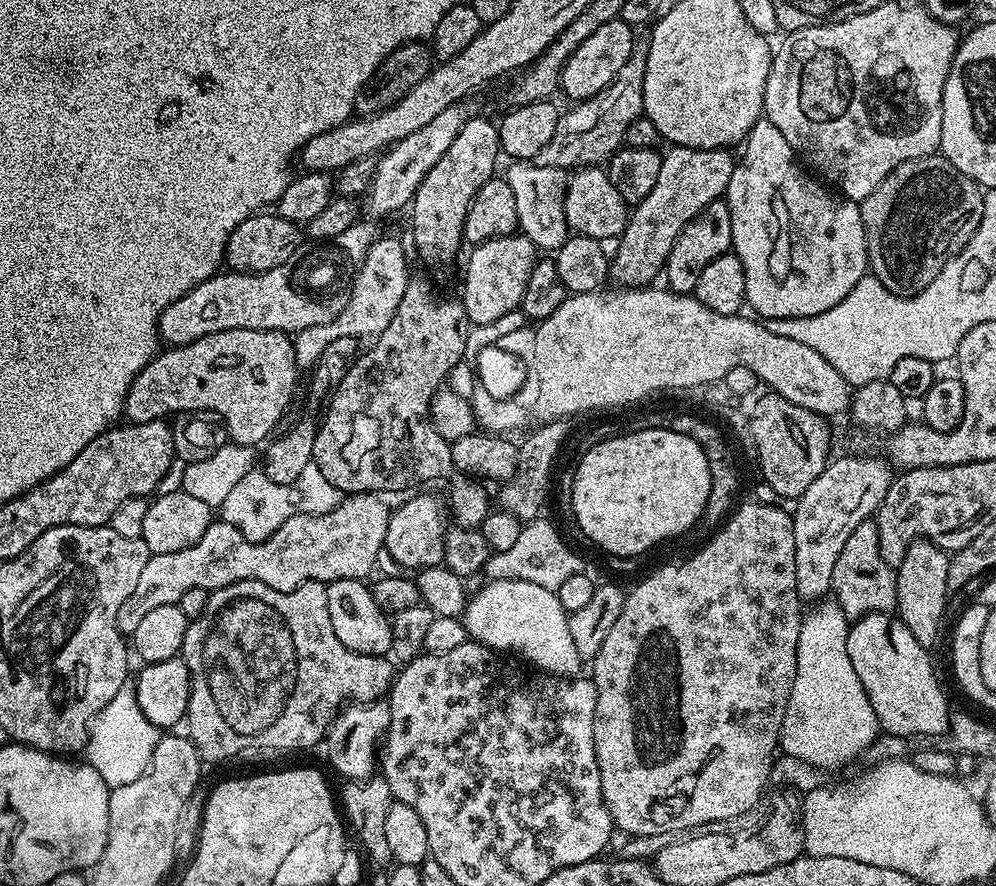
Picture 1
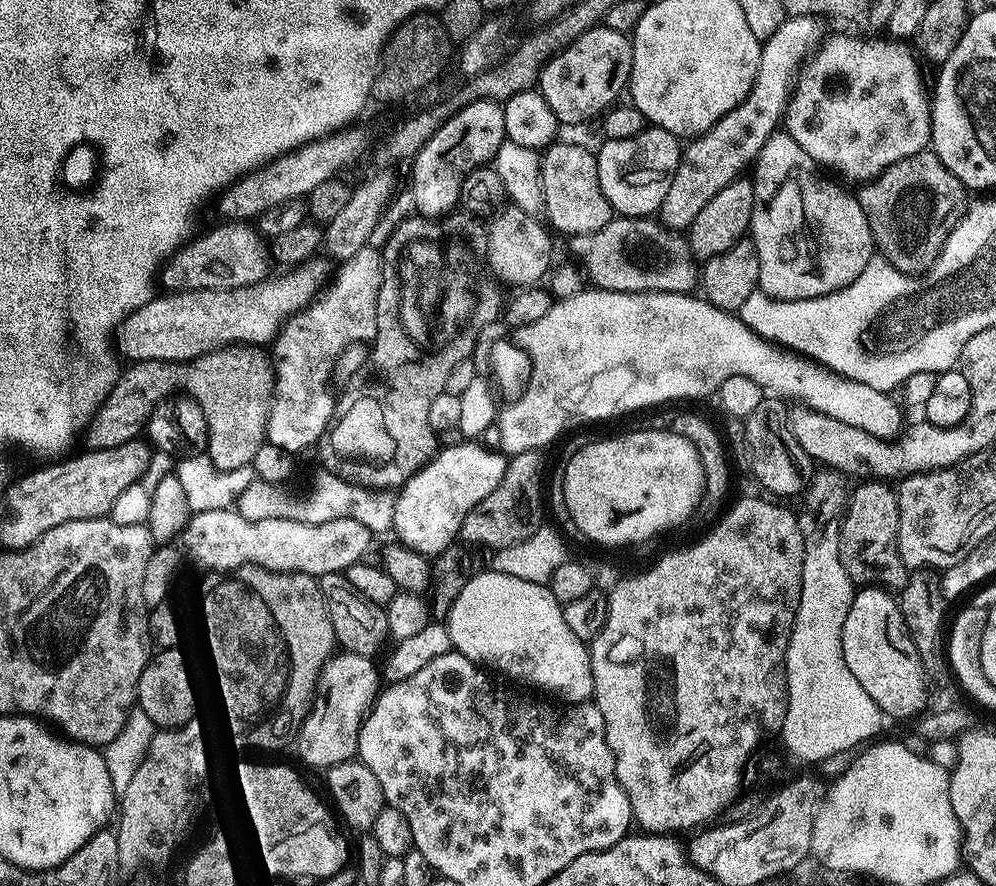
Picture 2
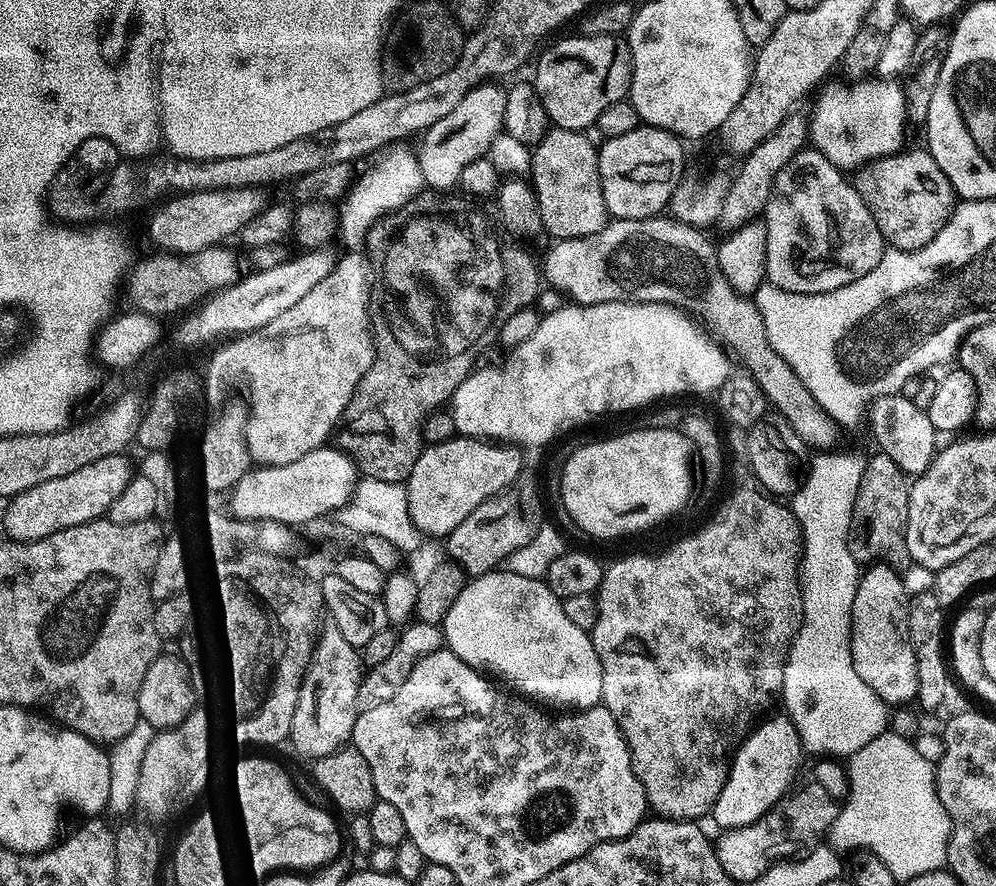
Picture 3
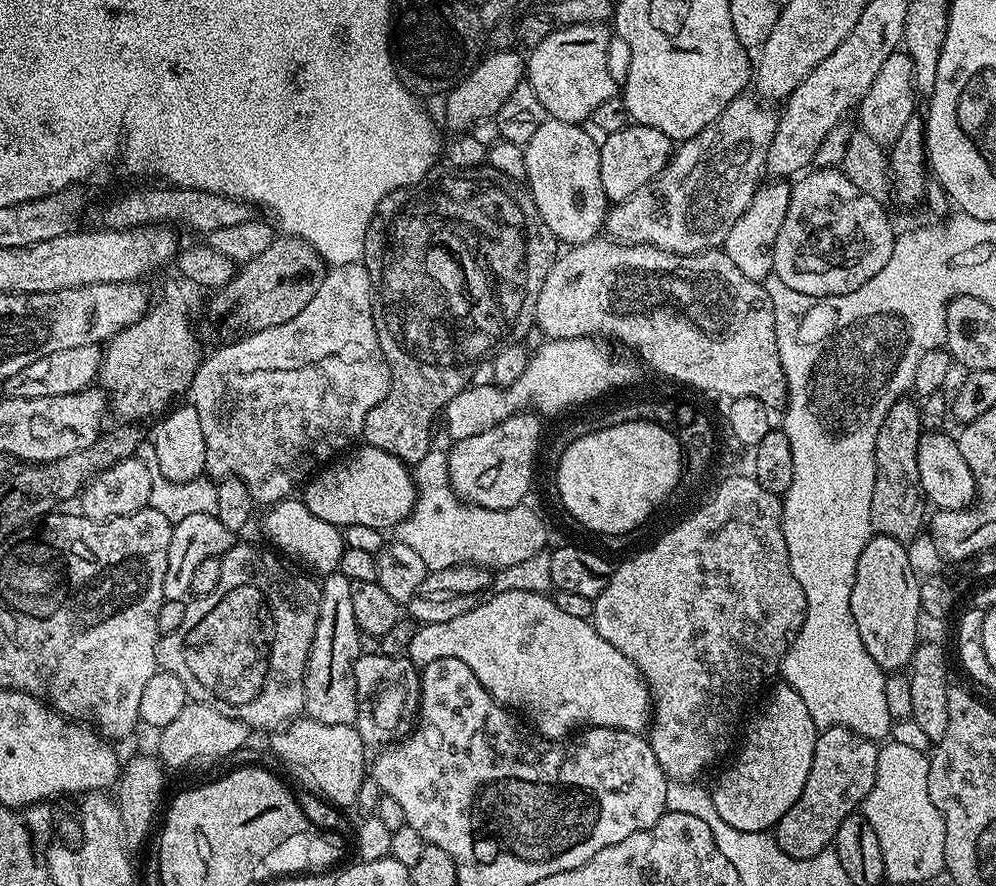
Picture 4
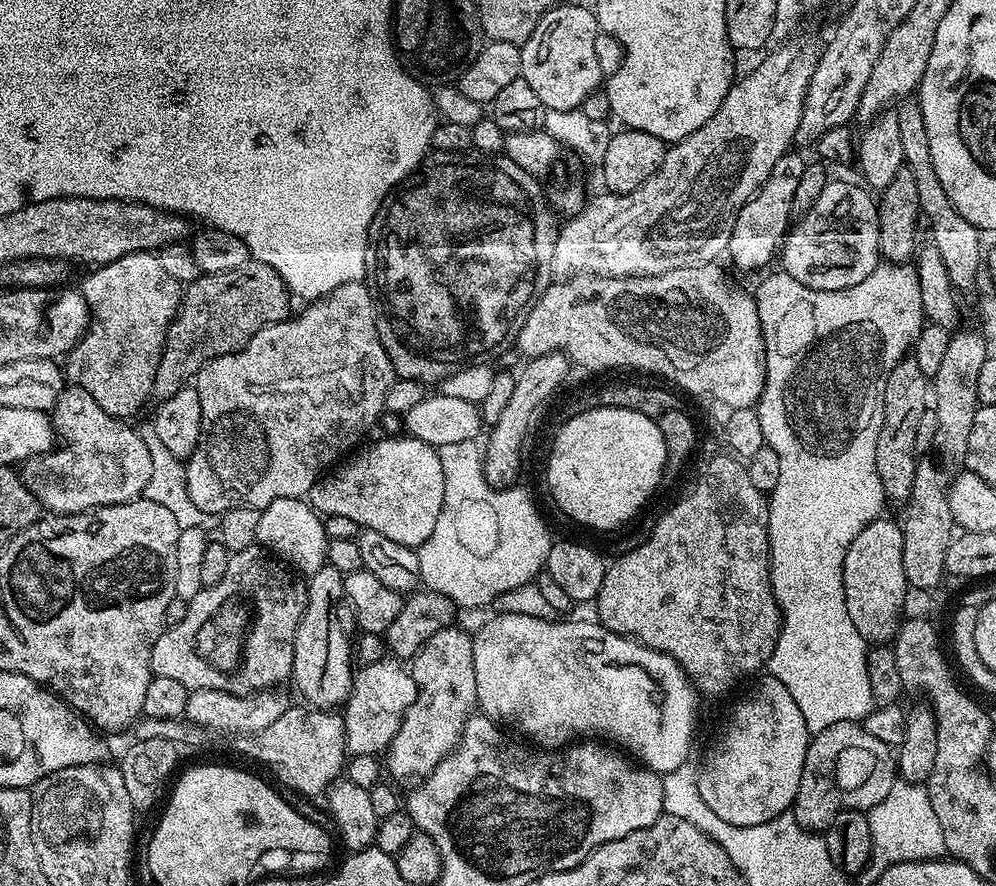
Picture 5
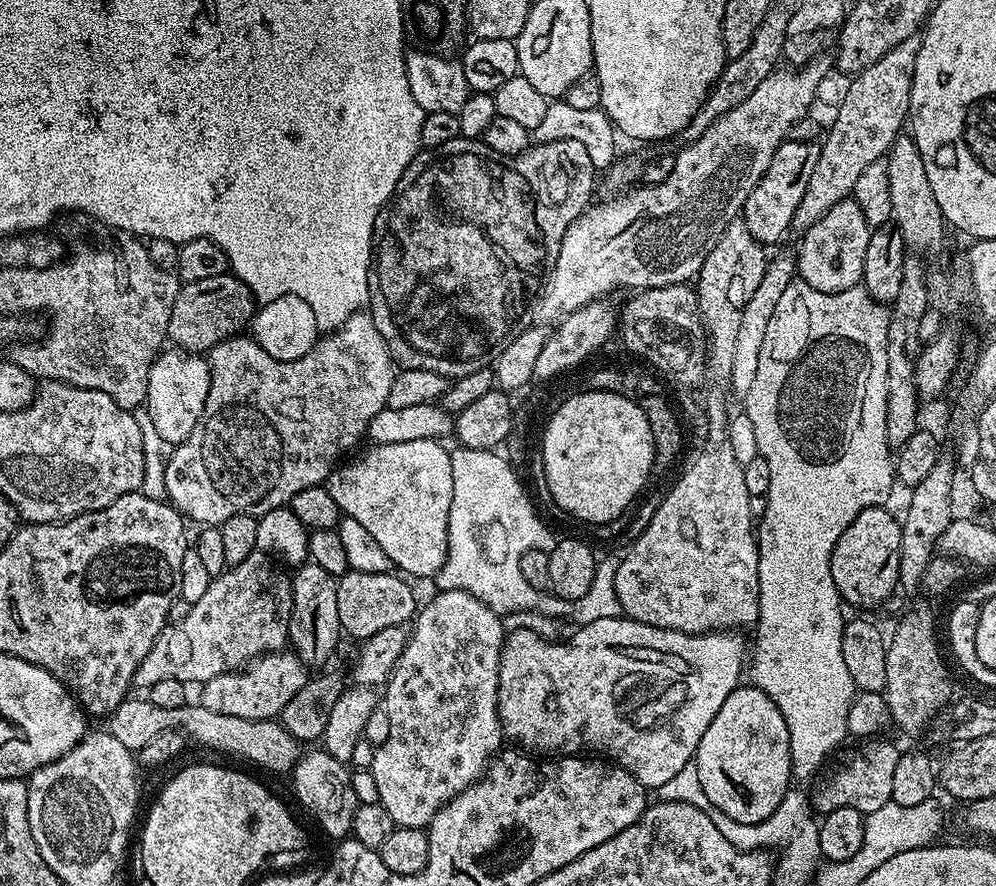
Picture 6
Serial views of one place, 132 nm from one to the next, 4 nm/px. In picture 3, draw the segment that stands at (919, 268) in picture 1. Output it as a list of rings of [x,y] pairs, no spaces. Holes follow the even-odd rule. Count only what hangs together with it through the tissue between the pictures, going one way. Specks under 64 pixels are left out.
[[[926,150],[897,151],[895,156],[883,156],[861,164],[854,172],[854,183],[862,202],[874,214],[885,245],[903,252],[913,252],[930,242],[946,226],[956,209],[958,197],[950,186],[950,178],[942,174],[938,162]]]

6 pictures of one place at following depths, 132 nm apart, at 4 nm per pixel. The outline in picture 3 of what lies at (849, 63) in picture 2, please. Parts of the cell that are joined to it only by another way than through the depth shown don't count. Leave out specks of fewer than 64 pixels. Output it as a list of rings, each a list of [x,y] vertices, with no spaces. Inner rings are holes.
[[[867,78],[853,86],[842,84],[830,85],[817,102],[816,110],[812,116],[810,115],[810,140],[815,151],[826,156],[831,164],[841,170],[855,170],[861,164],[867,164],[883,156],[895,156],[898,150],[905,147],[904,136],[896,132],[896,128],[908,124],[903,87],[899,83],[887,82],[882,78]],[[832,144],[837,148],[837,152],[832,152]],[[852,144],[857,144],[853,152]]]

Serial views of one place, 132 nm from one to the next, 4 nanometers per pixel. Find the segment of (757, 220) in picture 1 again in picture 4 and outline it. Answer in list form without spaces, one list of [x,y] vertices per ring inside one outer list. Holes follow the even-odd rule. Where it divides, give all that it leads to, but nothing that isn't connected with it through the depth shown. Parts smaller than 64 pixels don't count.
[[[812,170],[801,175],[792,184],[790,206],[786,210],[782,230],[778,230],[778,238],[774,242],[774,275],[782,278],[782,282],[786,282],[790,290],[798,290],[798,294],[811,296],[850,294],[858,290],[858,286],[870,282],[870,278],[874,278],[874,274],[878,274],[878,270],[882,270],[882,266],[890,262],[890,254],[897,238],[880,203],[877,197],[858,190],[858,186],[854,186],[854,182],[850,182],[843,171]]]

